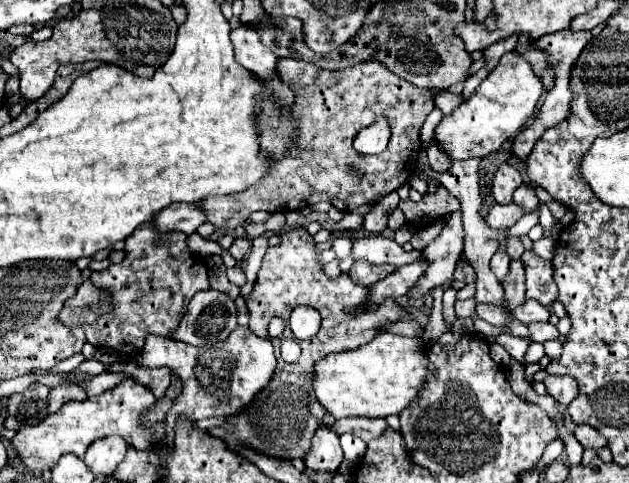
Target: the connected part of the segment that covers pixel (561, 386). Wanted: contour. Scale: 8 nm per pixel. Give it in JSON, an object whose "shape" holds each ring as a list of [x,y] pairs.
{"shape":[[[547,375],[547,379],[543,383],[549,389],[549,395],[555,401],[559,401],[561,405],[569,405],[579,393],[577,381],[569,375]]]}

